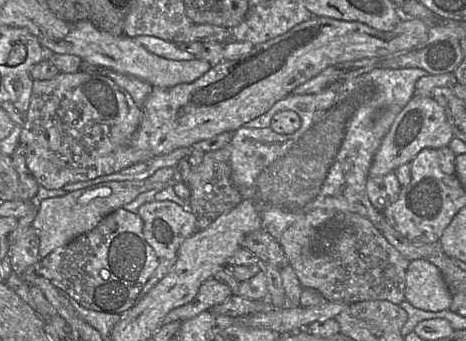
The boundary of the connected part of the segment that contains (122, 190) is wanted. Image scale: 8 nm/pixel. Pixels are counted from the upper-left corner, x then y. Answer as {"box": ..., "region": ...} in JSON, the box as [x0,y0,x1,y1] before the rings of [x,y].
{"box":[31,167,176,259],"region":[[[176,167],[161,168],[144,180],[103,182],[64,196],[44,199],[36,209],[31,225],[39,237],[40,259],[45,258],[56,248],[68,244],[79,235],[91,231],[104,217],[132,202],[139,194],[169,183],[173,180],[175,171]]]}

